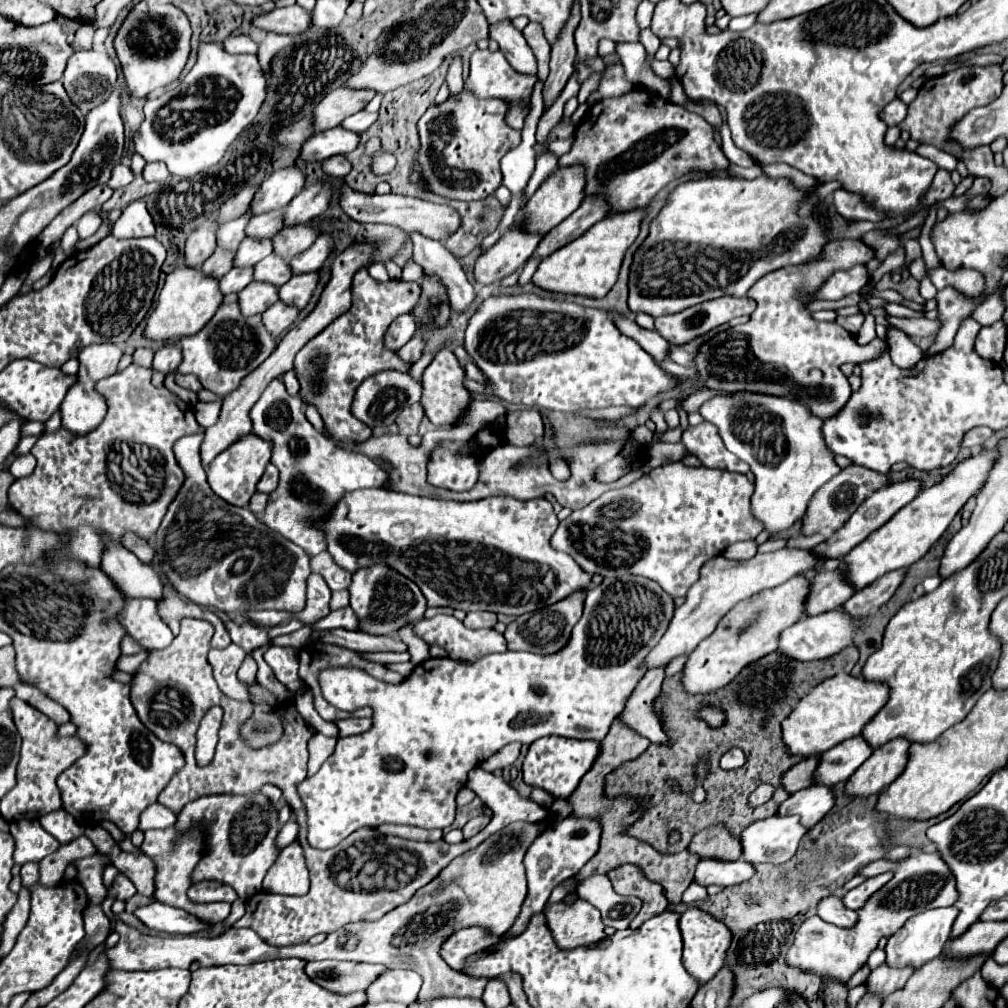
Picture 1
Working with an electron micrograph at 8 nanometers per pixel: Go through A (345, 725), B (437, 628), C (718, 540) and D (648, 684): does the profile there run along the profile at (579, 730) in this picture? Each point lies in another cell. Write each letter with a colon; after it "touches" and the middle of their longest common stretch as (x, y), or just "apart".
A: touches (358, 733)
B: touches (475, 660)
C: touches (645, 577)
D: touches (630, 695)

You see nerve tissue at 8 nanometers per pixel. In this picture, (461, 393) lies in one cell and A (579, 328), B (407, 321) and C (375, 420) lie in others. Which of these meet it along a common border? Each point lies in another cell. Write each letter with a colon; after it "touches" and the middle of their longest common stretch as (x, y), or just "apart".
A: touches (467, 388)
B: apart
C: touches (421, 390)

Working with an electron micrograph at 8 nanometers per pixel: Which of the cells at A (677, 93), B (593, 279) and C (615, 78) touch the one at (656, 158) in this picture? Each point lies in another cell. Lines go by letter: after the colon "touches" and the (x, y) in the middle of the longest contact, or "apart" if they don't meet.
A: touches (675, 102)
B: touches (625, 212)
C: touches (613, 96)

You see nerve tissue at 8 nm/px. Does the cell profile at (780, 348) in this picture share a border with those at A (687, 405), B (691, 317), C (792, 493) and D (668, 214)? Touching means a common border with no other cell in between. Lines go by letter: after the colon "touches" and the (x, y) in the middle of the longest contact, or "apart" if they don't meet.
A: touches (716, 390)
B: touches (755, 303)
C: touches (780, 396)
D: touches (787, 266)

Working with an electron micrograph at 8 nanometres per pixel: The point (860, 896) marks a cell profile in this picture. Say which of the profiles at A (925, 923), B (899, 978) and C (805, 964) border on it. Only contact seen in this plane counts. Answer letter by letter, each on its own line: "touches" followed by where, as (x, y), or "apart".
A: apart
B: apart
C: touches (872, 894)

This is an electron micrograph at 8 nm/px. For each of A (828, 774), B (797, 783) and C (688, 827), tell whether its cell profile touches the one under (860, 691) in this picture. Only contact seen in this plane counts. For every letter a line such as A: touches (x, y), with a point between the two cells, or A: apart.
A: touches (840, 742)
B: touches (810, 756)
C: touches (794, 708)

